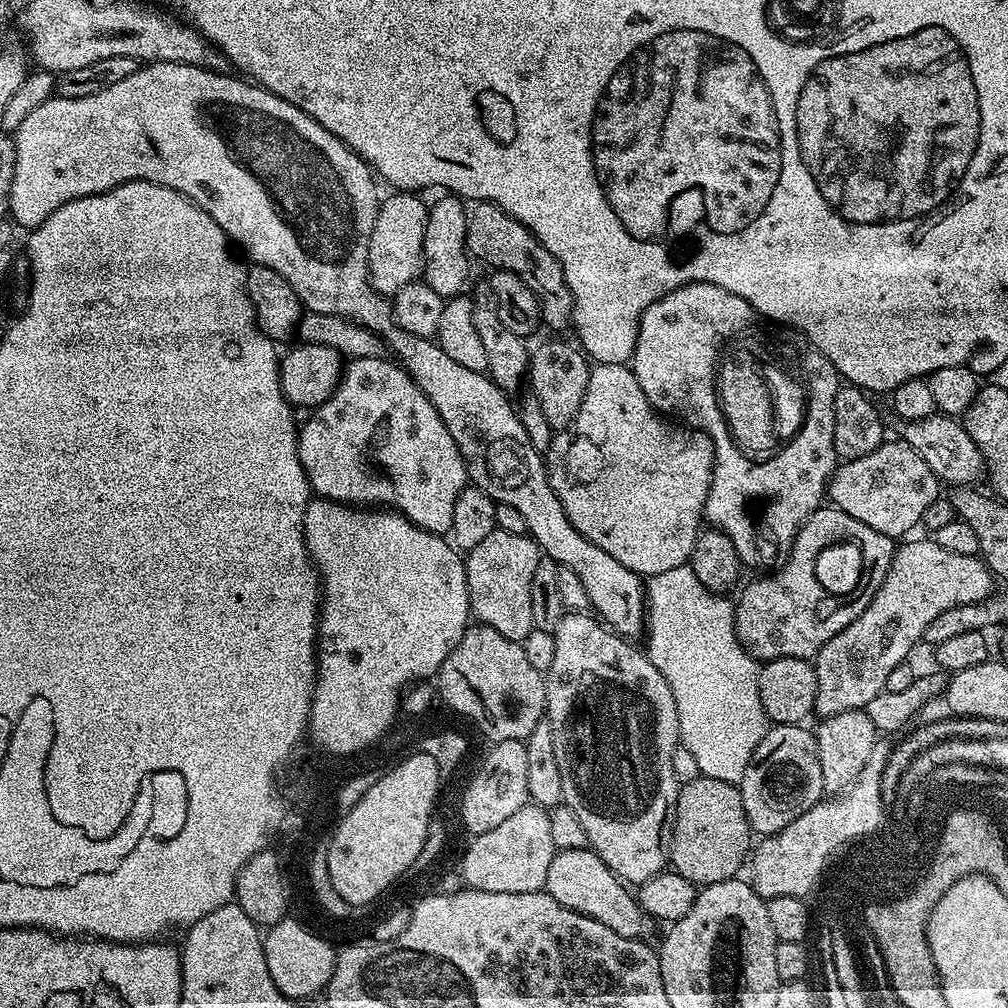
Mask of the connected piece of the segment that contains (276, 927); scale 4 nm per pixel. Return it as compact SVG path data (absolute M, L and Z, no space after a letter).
M285 918L271 925L263 933L264 957L270 970L270 978L274 986L283 996L293 1002L304 1000L315 992L323 993L327 989L330 978L334 974L337 949L331 948L316 932L311 932L304 924L293 918Z

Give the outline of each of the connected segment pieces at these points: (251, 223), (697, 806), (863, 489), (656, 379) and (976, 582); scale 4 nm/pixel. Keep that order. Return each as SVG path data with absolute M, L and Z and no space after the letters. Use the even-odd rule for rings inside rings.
M154 60L137 67L136 72L130 74L130 78L126 78L123 82L118 82L115 86L106 86L106 90L98 90L98 94L90 94L86 98L62 98L55 95L52 99L42 102L42 106L38 106L38 110L33 110L22 121L22 126L18 126L14 139L16 142L16 161L14 162L14 178L10 186L8 210L11 219L20 228L21 226L24 227L24 230L36 228L42 222L46 222L46 218L50 218L50 214L54 214L54 210L58 210L58 206L66 206L66 202L74 202L78 198L102 194L103 192L108 192L111 188L117 188L135 180L154 182L158 186L166 186L170 190L190 198L190 202L194 202L199 208L206 210L206 214L210 214L210 218L214 218L214 222L218 222L218 226L228 236L229 241L241 253L244 251L249 256L249 261L252 264L261 264L270 270L278 270L278 274L282 274L282 278L286 278L290 282L290 286L294 286L294 294L298 294L301 305L308 312L344 316L355 324L361 324L363 328L369 328L375 336L380 337L387 349L389 346L393 352L391 355L395 357L400 367L412 377L412 381L422 390L422 394L426 394L430 406L434 406L434 410L438 410L438 418L442 418L446 430L450 430L450 438L454 438L454 442L462 454L467 479L475 487L481 488L497 504L514 506L514 510L518 510L518 514L522 514L522 519L526 521L526 526L528 527L527 535L536 541L536 545L543 555L550 557L560 567L569 568L574 570L574 574L578 574L578 582L582 582L582 590L586 590L589 605L593 609L596 607L594 609L595 615L607 627L611 628L616 635L625 638L636 638L632 636L638 635L639 632L641 635L645 631L645 581L634 570L622 566L622 562L618 562L618 558L606 554L606 550L602 550L602 546L594 546L594 542L590 542L582 534L578 534L578 530L574 530L570 518L566 518L566 510L562 510L562 502L558 502L558 494L554 494L554 490L548 481L545 457L532 445L532 437L526 434L517 409L514 404L508 401L511 400L509 393L503 392L492 381L491 376L483 372L466 370L466 366L458 366L458 362L454 362L454 358L449 358L441 350L439 343L402 330L396 325L395 318L392 317L391 303L381 292L377 292L372 287L368 279L368 255L370 254L370 234L374 234L374 222L378 218L381 202L381 197L376 196L378 180L373 169L368 167L368 163L358 153L344 145L338 137L330 134L330 130L326 130L321 124L314 122L314 118L310 118L302 110L298 110L298 106L278 98L274 93L260 87L259 84L249 82L239 75L211 72L205 68L179 64L178 62Z
M701 775L694 778L694 782L680 785L680 793L676 795L676 813L672 819L672 841L668 847L671 871L682 874L682 878L697 886L731 880L743 864L745 867L753 844L754 833L748 824L746 810L742 806L742 794L737 785Z
M889 439L870 454L862 458L845 460L832 473L828 481L827 499L850 518L858 518L870 530L893 538L904 538L912 527L920 524L926 506L941 495L941 481L936 479L934 470L918 458L918 454L903 439Z
M683 284L673 292L668 292L642 314L640 329L636 335L636 347L632 349L630 367L634 378L638 378L638 386L642 386L642 394L646 394L657 412L669 417L681 416L685 425L699 430L703 424L708 424L708 412L704 412L704 384L712 384L712 360L708 360L708 350L705 349L715 345L712 343L716 336L743 333L749 320L757 318L755 308L738 298L738 294L722 290L722 286Z
M935 539L912 540L909 544L901 543L892 555L892 565L884 576L882 586L876 591L876 597L822 650L814 657L814 667L816 670L816 707L814 709L817 717L823 718L842 714L850 710L867 709L868 703L878 694L884 691L886 677L894 666L905 663L909 659L912 647L916 643L924 640L924 631L938 614L943 614L945 610L950 610L950 606L966 606L967 604L977 604L993 595L994 575L988 565L984 563L979 555L967 556L966 554L954 554L951 550L942 550L942 546L936 544Z

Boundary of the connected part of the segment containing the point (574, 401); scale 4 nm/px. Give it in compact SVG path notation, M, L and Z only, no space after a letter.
M548 340L545 344L531 349L528 361L527 379L530 384L532 380L531 395L538 398L538 406L542 406L542 414L546 414L546 422L550 422L554 430L571 428L582 406L582 398L588 385L589 357L585 356L575 343L572 344L563 344L560 340Z

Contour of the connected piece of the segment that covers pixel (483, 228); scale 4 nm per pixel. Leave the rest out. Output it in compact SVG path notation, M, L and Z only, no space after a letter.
M489 200L473 203L468 208L468 225L466 226L468 250L473 257L476 256L484 264L489 264L489 269L518 274L526 286L540 299L540 318L543 327L568 328L572 314L572 295L566 282L566 274L562 274L562 266L542 242L529 228L522 226L506 210Z

